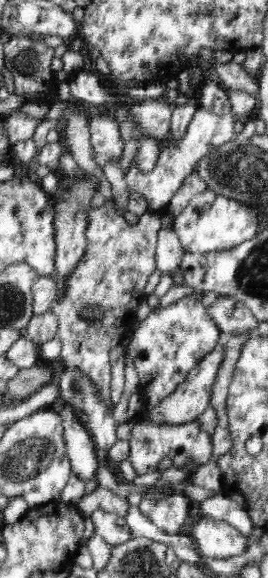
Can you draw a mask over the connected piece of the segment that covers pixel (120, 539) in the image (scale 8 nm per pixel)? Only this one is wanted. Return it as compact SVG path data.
M94 511L91 515L95 532L104 538L111 548L126 544L133 537L124 517L116 517L107 511Z

